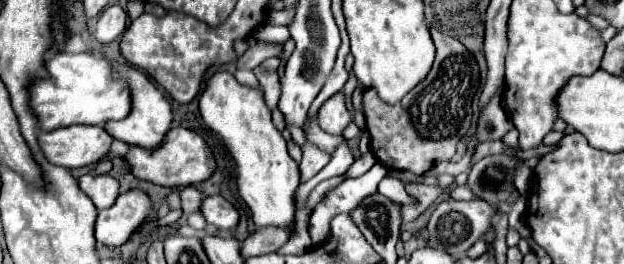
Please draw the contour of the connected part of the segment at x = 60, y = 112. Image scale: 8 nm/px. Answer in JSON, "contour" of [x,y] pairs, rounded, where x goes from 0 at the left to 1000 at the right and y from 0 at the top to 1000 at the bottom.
{"contour":[[[143,193],[127,208],[95,201],[75,231],[79,299],[59,299],[50,330],[50,405],[63,451],[63,489],[82,496],[111,473],[168,473],[171,458],[191,458],[210,428],[210,345],[197,299],[181,292],[181,246],[162,216],[152,216]]]}

